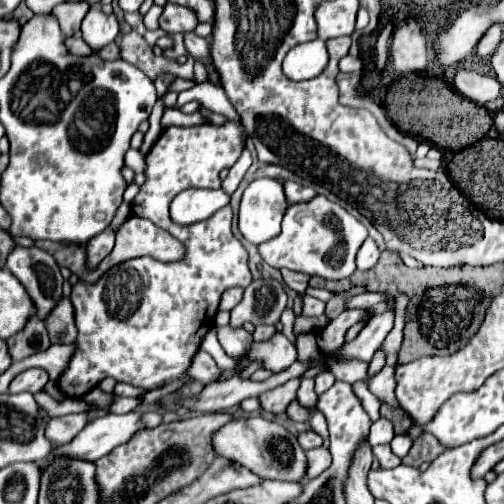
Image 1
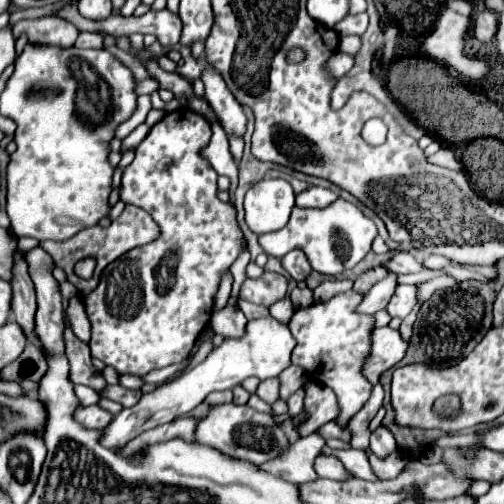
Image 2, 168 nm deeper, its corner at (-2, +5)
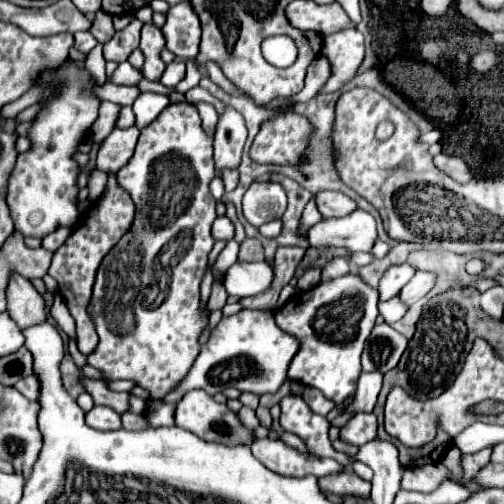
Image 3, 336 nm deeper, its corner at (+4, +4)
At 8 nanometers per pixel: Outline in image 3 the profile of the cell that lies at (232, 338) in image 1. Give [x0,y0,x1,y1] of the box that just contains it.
[208,283,228,313]

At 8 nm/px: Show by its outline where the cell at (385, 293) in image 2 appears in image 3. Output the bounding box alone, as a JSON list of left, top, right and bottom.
[378,265,414,301]

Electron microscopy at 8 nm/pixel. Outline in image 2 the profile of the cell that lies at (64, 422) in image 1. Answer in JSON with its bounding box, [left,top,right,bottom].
[74,404,114,428]

